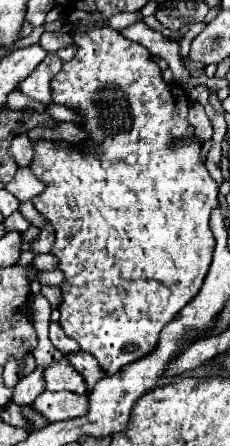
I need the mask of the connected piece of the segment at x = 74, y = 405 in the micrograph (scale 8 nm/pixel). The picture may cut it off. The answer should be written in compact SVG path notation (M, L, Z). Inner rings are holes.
M43 391L29 407L47 421L63 421L85 413L85 397L69 391Z

